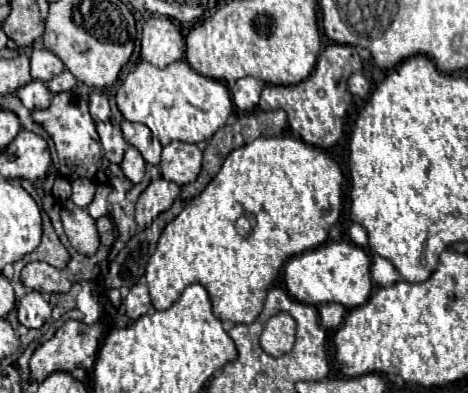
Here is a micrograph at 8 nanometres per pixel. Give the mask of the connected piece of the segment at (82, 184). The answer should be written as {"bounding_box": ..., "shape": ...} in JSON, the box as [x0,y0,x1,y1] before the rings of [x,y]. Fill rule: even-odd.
{"bounding_box":[72,179,96,207],"shape":[[[74,179],[72,181],[72,203],[78,207],[88,207],[94,199],[96,185],[90,179]]]}

